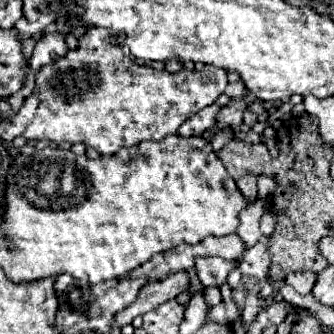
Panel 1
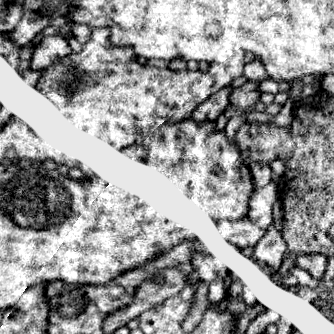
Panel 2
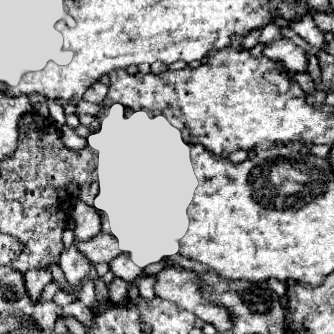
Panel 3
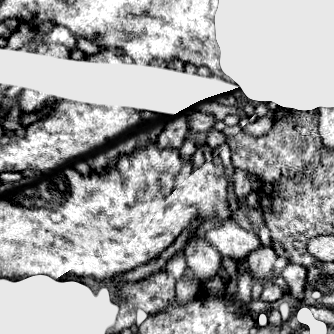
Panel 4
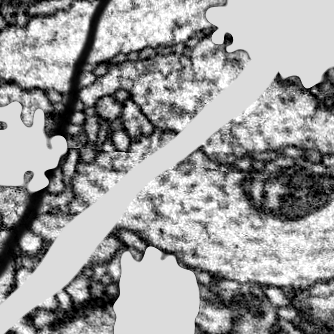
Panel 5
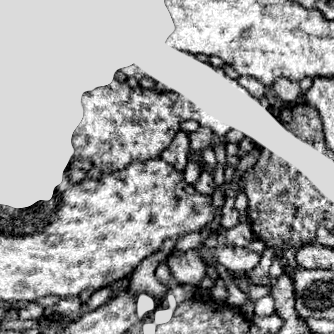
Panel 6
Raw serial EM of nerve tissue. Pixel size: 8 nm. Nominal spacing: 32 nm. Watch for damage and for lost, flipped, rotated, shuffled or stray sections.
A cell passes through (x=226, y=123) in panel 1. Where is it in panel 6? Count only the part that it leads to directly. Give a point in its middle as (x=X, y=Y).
(x=203, y=138)

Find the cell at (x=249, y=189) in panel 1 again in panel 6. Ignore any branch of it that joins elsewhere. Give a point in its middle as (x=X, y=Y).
(x=230, y=214)

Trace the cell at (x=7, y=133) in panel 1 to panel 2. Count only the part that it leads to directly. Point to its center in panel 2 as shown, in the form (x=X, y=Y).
(x=100, y=99)

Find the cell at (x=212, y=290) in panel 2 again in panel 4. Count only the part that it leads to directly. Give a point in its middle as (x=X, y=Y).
(x=215, y=286)

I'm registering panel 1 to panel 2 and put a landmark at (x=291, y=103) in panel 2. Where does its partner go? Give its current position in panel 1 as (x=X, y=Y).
(x=272, y=124)

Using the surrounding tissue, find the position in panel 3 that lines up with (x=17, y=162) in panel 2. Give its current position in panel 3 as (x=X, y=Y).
(x=299, y=143)

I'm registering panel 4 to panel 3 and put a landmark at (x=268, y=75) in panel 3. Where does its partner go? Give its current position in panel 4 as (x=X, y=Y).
(x=62, y=115)

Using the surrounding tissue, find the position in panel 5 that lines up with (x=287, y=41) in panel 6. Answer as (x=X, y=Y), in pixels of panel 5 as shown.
(x=71, y=52)

